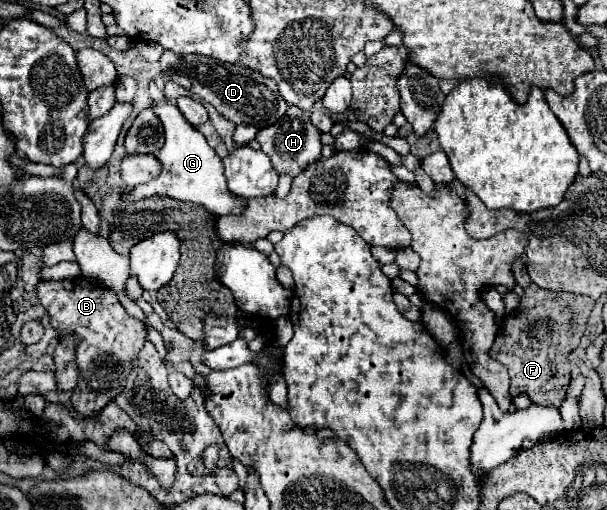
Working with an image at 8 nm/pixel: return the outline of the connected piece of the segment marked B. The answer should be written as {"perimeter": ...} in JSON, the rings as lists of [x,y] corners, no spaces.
{"perimeter":[[[76,276],[70,280],[40,280],[36,292],[50,316],[50,324],[60,332],[60,338],[68,334],[76,336],[80,380],[72,390],[72,408],[86,418],[96,418],[98,412],[124,390],[124,380],[128,372],[132,372],[134,360],[148,340],[146,326],[132,318],[120,304],[116,292],[96,278]]]}

